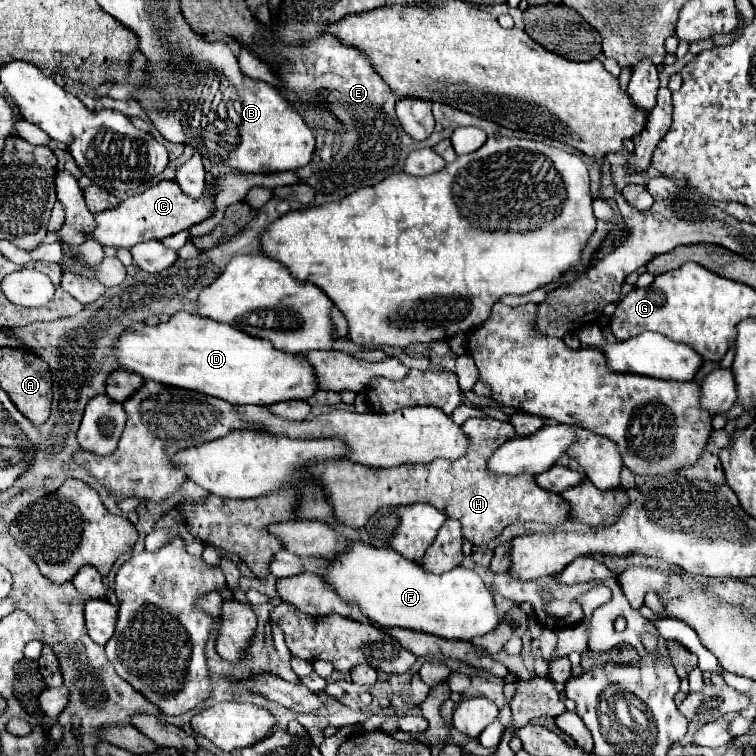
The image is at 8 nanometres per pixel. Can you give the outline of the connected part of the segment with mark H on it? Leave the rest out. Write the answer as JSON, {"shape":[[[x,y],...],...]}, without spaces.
{"shape":[[[469,418],[463,424],[469,436],[469,450],[459,460],[433,460],[429,464],[403,464],[397,468],[367,468],[351,460],[331,460],[311,464],[309,472],[325,488],[329,502],[333,504],[335,518],[351,528],[361,528],[383,506],[415,504],[427,502],[449,518],[455,518],[463,526],[463,538],[475,546],[489,544],[501,534],[503,528],[515,522],[545,522],[563,524],[571,520],[571,506],[553,492],[539,488],[533,474],[501,476],[487,474],[487,458],[503,444],[515,436],[515,428],[509,422],[499,422],[493,418]]]}

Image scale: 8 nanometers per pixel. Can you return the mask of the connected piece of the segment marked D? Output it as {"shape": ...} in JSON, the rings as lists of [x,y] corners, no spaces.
{"shape":[[[177,312],[169,322],[161,322],[159,326],[149,324],[133,324],[129,330],[121,334],[113,352],[119,360],[119,368],[133,370],[141,374],[145,380],[159,380],[163,384],[203,392],[221,400],[229,400],[231,404],[261,404],[271,406],[281,400],[309,400],[315,388],[315,372],[311,372],[311,364],[303,360],[299,354],[287,354],[283,350],[273,348],[267,340],[259,340],[239,332],[237,328],[221,322],[213,322],[211,318],[201,318],[197,314]]]}

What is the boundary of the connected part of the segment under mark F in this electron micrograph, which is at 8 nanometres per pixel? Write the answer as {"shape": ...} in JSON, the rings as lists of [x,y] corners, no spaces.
{"shape":[[[351,540],[351,552],[343,552],[339,560],[329,560],[327,572],[323,580],[333,588],[337,596],[341,596],[343,602],[355,604],[361,608],[361,612],[375,624],[385,628],[407,628],[417,630],[425,634],[435,634],[449,640],[471,640],[475,636],[483,636],[497,628],[501,618],[497,616],[493,594],[487,590],[483,580],[475,570],[457,566],[451,572],[445,574],[429,574],[423,570],[421,564],[411,562],[399,552],[391,548],[375,548],[361,540]]]}

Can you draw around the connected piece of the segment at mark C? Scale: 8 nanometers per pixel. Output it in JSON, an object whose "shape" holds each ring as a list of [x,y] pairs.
{"shape":[[[207,172],[205,176],[205,194],[201,198],[187,196],[175,180],[161,180],[159,184],[147,188],[143,194],[131,196],[125,202],[121,202],[113,210],[105,210],[95,214],[97,228],[89,234],[89,238],[97,240],[103,246],[115,246],[115,248],[131,248],[139,242],[147,240],[161,240],[171,234],[177,234],[181,230],[187,230],[215,214],[215,192],[217,192],[217,178]]]}

